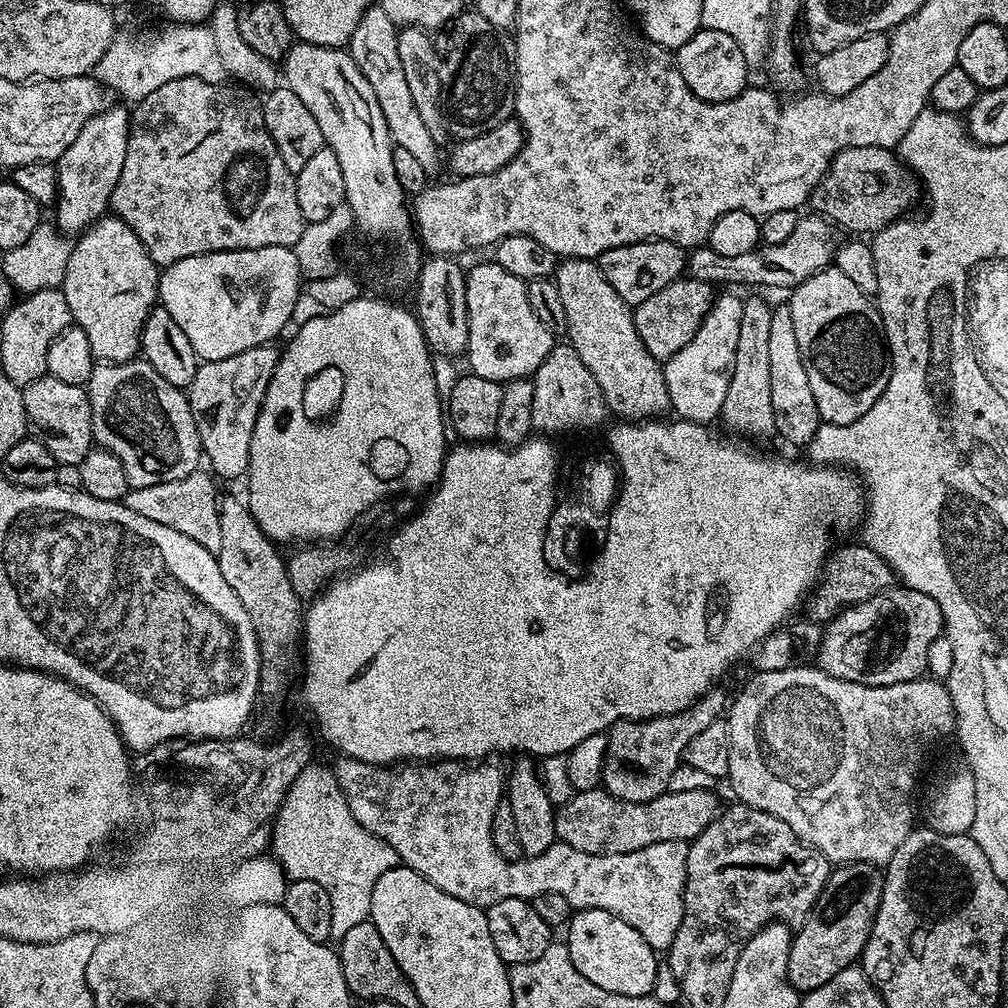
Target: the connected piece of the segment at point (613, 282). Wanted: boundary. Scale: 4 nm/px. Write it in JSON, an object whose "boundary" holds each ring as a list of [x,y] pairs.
{"boundary":[[[643,240],[637,244],[606,250],[599,256],[598,263],[606,282],[618,290],[620,297],[629,306],[635,306],[685,275],[686,252],[680,245],[669,240]]]}

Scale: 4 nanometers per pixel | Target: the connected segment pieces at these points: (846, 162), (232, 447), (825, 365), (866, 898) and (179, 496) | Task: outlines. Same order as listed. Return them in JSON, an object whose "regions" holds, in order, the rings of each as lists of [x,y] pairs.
{"regions":[[[[862,146],[861,148],[844,148],[836,155],[827,172],[818,183],[810,197],[810,208],[817,216],[824,217],[829,224],[837,229],[852,232],[848,234],[875,234],[901,219],[904,212],[916,200],[916,188],[918,192],[918,180],[915,175],[898,159],[895,151],[879,148],[878,146]]],[[[259,344],[256,348],[234,354],[230,358],[201,363],[194,382],[186,389],[203,455],[207,463],[208,460],[212,463],[211,471],[221,481],[236,480],[239,476],[241,479],[247,473],[252,435],[274,380],[273,373],[264,369],[273,367],[272,350],[267,344]]],[[[835,266],[806,278],[791,289],[790,296],[787,305],[790,318],[794,318],[794,338],[802,350],[821,421],[843,426],[862,418],[888,385],[890,357],[880,309]]],[[[842,864],[829,875],[816,907],[792,937],[788,955],[788,981],[803,994],[826,986],[834,974],[861,959],[884,889],[883,871],[875,864]]],[[[197,470],[180,480],[164,480],[154,486],[132,488],[122,503],[162,526],[170,526],[170,530],[178,530],[178,534],[186,534],[186,538],[194,538],[198,546],[206,546],[206,550],[218,554],[222,550],[222,526],[216,496],[217,481],[205,472]]]]}

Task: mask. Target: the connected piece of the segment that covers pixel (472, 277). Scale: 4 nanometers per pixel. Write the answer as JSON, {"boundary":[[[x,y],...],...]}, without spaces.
{"boundary":[[[498,263],[467,269],[466,310],[470,326],[466,361],[471,375],[501,382],[531,377],[554,347],[554,333],[530,310],[527,283]]]}

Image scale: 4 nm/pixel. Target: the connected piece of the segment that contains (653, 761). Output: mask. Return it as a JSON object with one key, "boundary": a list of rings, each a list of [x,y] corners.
{"boundary":[[[713,690],[702,700],[696,701],[691,708],[675,716],[656,716],[653,720],[619,720],[613,724],[606,733],[608,739],[608,757],[602,763],[602,787],[605,792],[610,793],[620,801],[630,802],[631,804],[648,804],[652,800],[657,800],[669,791],[672,779],[676,776],[680,764],[685,759],[685,752],[690,742],[706,730],[711,723],[725,711],[726,700],[719,690]]]}

